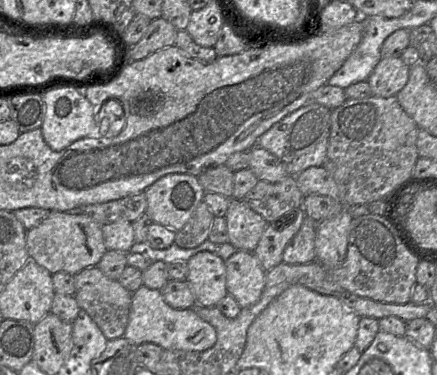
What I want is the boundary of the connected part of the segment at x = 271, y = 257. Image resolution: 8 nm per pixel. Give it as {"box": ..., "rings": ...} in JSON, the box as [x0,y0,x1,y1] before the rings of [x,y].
{"box":[253,209,306,272],"rings":[[[302,209],[291,214],[295,214],[295,220],[286,228],[280,224],[268,224],[253,252],[266,272],[282,263],[284,249],[297,234],[306,218]]]}

